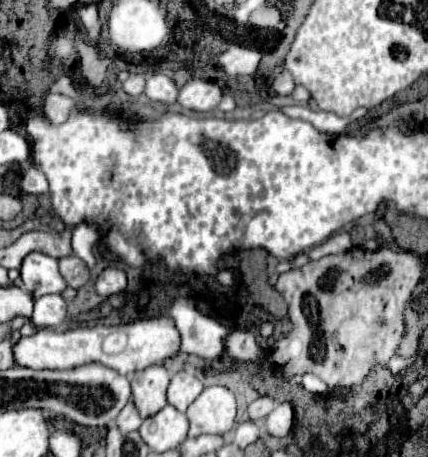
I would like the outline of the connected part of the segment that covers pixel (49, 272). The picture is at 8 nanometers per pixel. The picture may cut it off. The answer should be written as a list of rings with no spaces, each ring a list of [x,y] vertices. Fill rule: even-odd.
[[[42,252],[28,254],[22,262],[20,274],[26,290],[34,298],[40,298],[46,294],[60,294],[66,288],[66,282],[58,270],[58,260]]]

